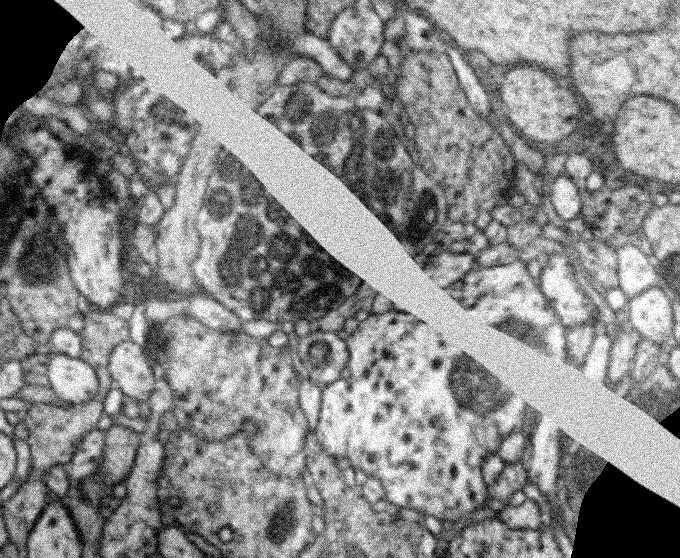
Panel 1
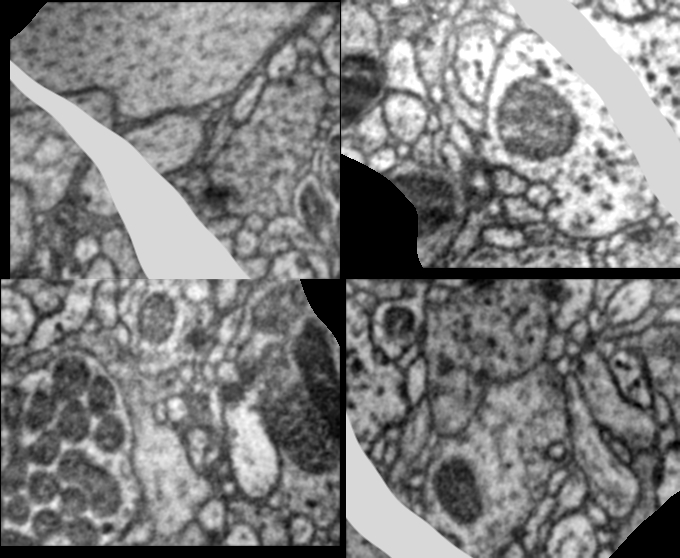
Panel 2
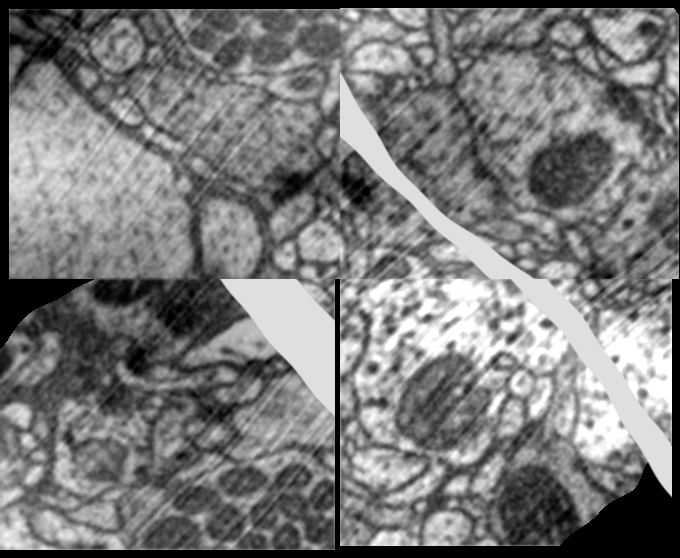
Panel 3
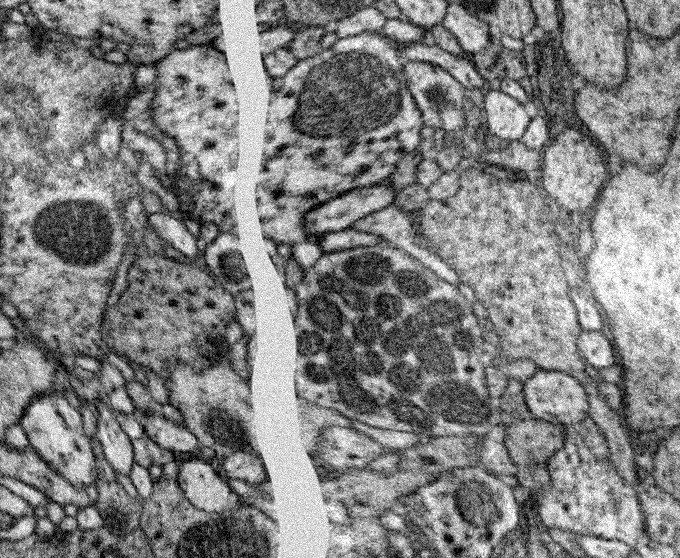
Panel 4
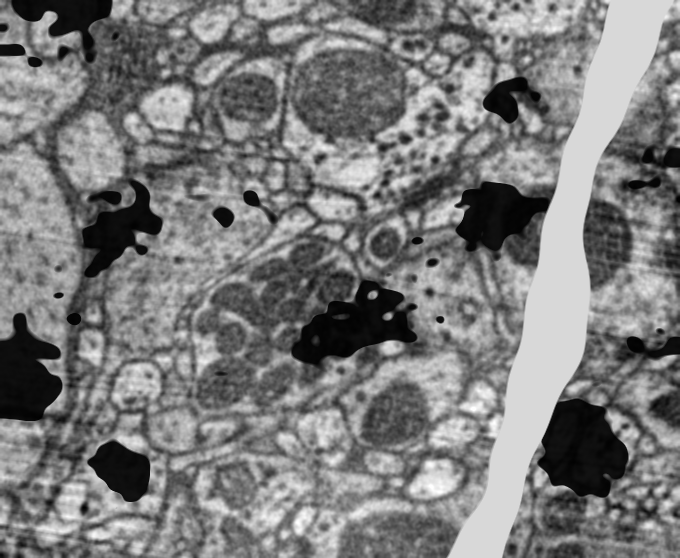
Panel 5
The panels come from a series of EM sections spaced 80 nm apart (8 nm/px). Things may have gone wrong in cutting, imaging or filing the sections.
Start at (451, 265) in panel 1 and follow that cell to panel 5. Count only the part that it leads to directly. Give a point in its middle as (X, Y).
(328, 206)

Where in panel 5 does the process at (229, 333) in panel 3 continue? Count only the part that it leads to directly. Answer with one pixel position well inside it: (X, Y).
(441, 475)

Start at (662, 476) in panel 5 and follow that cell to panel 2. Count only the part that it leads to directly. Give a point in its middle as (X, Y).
(669, 370)

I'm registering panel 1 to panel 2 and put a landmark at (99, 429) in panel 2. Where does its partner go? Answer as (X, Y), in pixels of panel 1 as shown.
(228, 205)

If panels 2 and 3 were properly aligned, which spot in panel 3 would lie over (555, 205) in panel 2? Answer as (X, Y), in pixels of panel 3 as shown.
(529, 373)

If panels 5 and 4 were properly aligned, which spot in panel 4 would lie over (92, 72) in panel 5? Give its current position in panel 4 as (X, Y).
(569, 89)

